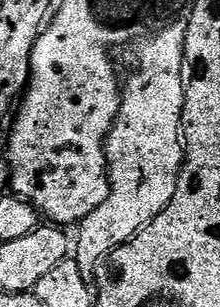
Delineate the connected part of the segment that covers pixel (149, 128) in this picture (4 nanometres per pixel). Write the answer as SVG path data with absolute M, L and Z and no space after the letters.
M171 21L157 34L145 39L137 47L138 63L134 66L134 75L125 79L120 112L114 121L114 127L106 137L106 169L110 172L110 195L96 212L92 212L77 227L76 259L80 272L90 276L105 262L107 256L118 246L132 240L148 226L176 196L176 184L184 161L184 139L182 137L182 113L186 99L187 79L182 79L182 70L186 60L186 22Z

